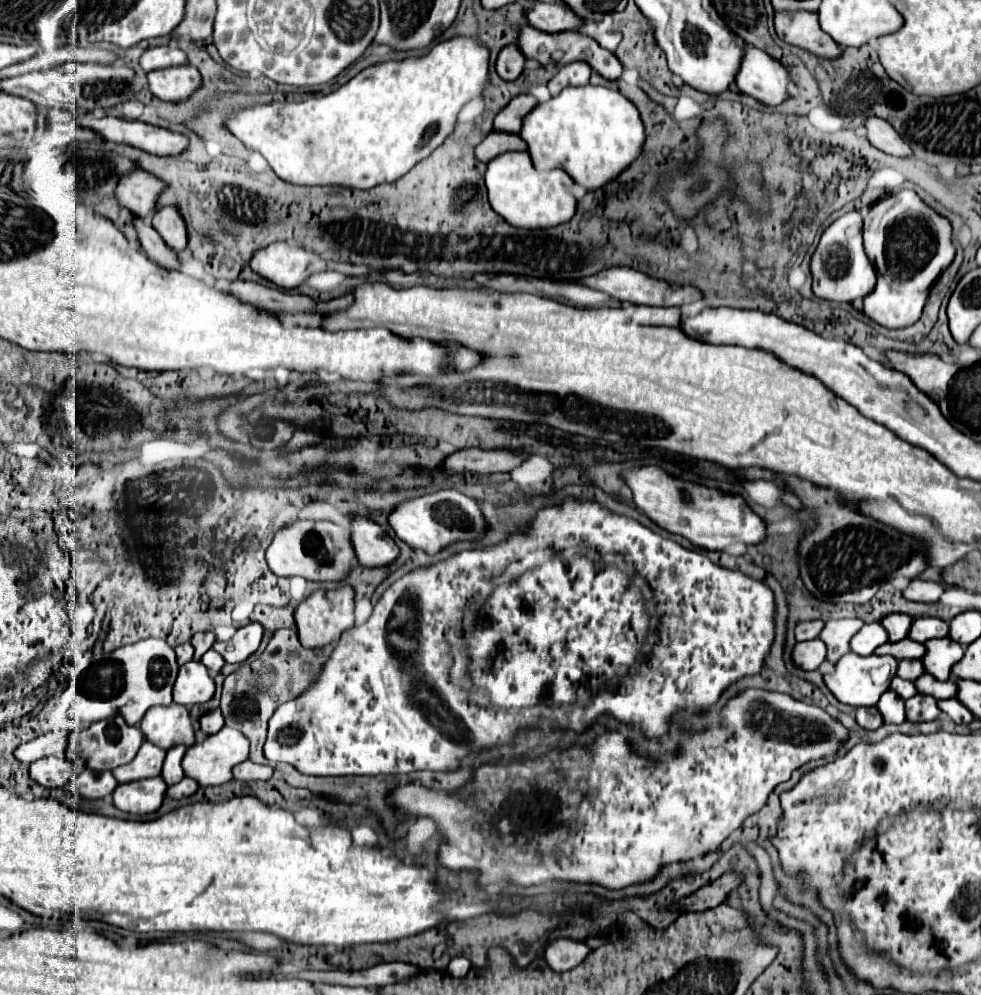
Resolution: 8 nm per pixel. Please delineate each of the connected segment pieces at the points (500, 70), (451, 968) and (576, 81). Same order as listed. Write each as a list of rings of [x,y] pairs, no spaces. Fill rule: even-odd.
[[[506,45],[496,59],[496,73],[506,79],[506,81],[514,81],[522,69],[524,69],[524,57],[520,53],[520,49],[516,45]]]
[[[462,956],[454,957],[450,961],[450,965],[447,967],[447,972],[452,975],[452,977],[458,977],[458,979],[462,979],[462,977],[466,977],[466,973],[468,973],[468,969],[471,968],[471,963],[468,959]]]
[[[576,61],[576,63],[570,63],[570,65],[564,65],[556,77],[552,77],[548,81],[548,89],[554,95],[558,95],[564,87],[572,85],[572,87],[580,87],[580,85],[586,85],[588,79],[590,79],[590,65],[586,65],[584,61]]]

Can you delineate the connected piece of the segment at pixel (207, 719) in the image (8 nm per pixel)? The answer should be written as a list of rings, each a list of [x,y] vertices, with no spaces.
[[[214,709],[214,711],[208,711],[200,717],[200,731],[204,735],[212,735],[212,733],[218,733],[220,729],[224,727],[224,717],[220,713],[220,709]]]

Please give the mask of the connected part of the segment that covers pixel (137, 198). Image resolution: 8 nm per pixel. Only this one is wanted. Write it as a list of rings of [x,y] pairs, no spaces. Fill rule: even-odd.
[[[134,171],[128,173],[128,177],[124,177],[118,183],[118,203],[126,205],[126,209],[130,209],[136,217],[150,217],[156,209],[158,197],[164,193],[166,183],[162,179],[158,179],[156,175],[148,173],[148,171]]]

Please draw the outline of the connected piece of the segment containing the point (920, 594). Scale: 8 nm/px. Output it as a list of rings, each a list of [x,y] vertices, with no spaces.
[[[914,579],[908,583],[908,587],[904,589],[904,597],[908,601],[920,601],[920,603],[936,603],[942,595],[942,585],[936,581],[922,581],[922,579]]]

